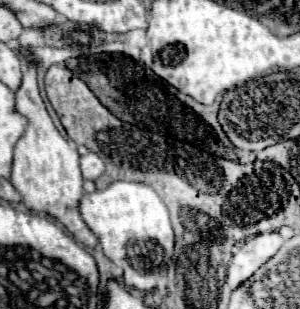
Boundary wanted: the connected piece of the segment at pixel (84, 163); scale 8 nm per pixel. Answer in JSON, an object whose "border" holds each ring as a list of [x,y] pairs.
{"border":[[[88,153],[88,155],[80,157],[80,169],[82,169],[84,179],[94,181],[104,173],[104,161],[96,153]]]}

